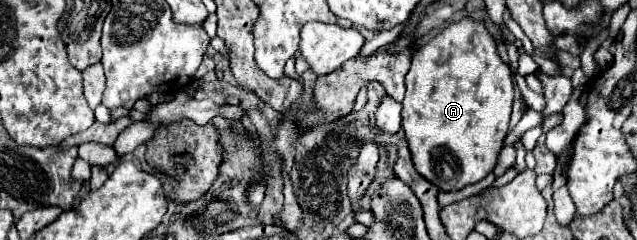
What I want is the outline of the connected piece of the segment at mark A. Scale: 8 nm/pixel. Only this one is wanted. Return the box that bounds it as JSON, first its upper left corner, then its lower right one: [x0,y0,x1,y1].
[401,17,513,191]

